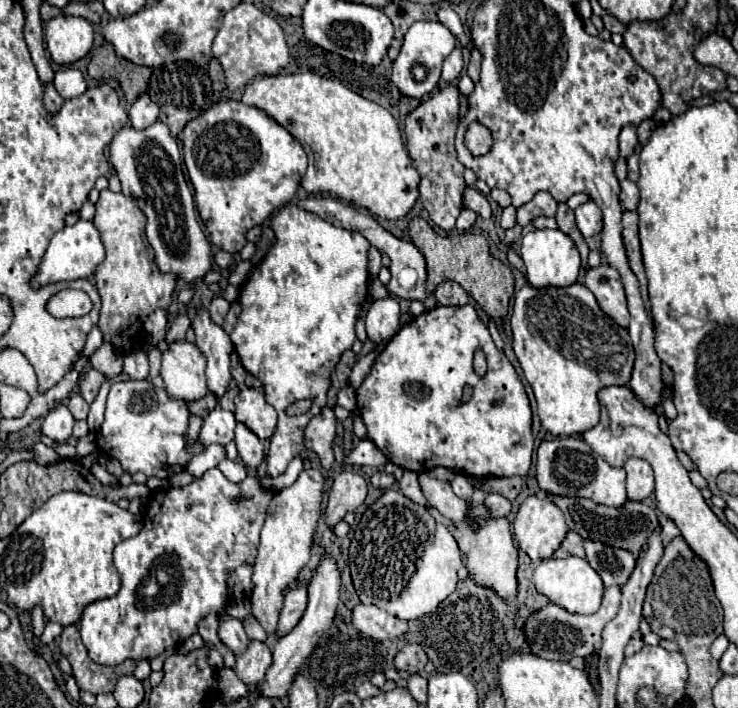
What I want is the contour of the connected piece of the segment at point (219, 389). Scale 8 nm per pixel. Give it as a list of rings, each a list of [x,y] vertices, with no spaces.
[[[198,309],[198,315],[192,321],[192,329],[196,331],[196,347],[208,359],[208,367],[206,367],[208,389],[216,397],[222,397],[232,379],[230,373],[232,341],[222,331],[222,327],[210,319],[208,309]]]

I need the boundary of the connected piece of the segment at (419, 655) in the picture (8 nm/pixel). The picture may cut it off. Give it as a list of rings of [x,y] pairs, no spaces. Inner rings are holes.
[[[412,643],[412,645],[406,645],[398,651],[398,655],[394,657],[394,665],[398,671],[408,671],[410,675],[418,673],[424,669],[426,665],[426,653],[424,653],[424,647],[418,645],[418,643]]]

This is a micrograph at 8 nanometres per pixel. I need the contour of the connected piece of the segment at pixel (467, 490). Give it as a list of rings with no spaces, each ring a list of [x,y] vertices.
[[[456,475],[454,477],[454,493],[460,497],[460,499],[464,499],[464,501],[470,501],[470,497],[472,497],[472,493],[474,493],[474,487],[468,483],[468,479],[464,477],[464,475]]]

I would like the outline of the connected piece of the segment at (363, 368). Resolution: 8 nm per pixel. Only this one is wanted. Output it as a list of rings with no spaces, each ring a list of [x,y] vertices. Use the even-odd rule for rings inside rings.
[[[378,345],[372,353],[368,353],[368,355],[360,357],[360,359],[356,361],[356,365],[352,367],[352,373],[350,373],[350,387],[352,387],[352,389],[358,389],[358,387],[362,385],[364,377],[370,373],[370,367],[372,367],[372,363],[374,363],[376,355],[378,355],[382,349],[384,349],[384,345]]]

